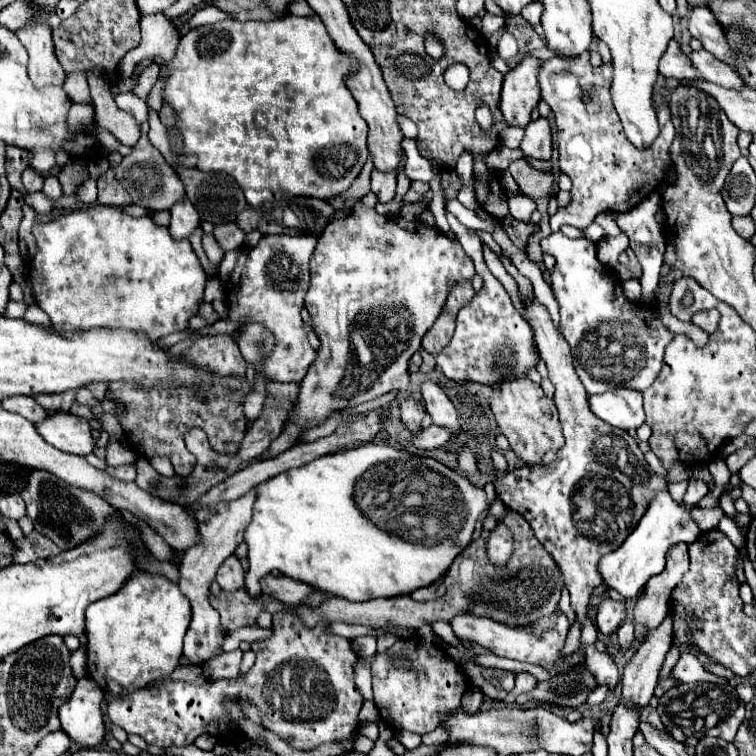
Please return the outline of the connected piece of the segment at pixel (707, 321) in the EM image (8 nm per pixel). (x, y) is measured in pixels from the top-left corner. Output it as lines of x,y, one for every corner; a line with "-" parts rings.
715,308
713,310
695,312
695,316
691,316
691,322
695,326
699,326
701,330
705,330
707,334
713,334
717,330
717,324
719,324
719,312

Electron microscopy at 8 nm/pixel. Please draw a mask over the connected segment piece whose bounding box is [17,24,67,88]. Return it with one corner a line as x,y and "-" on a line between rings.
47,24
39,26
27,26
17,32
17,38
25,46
29,54
29,64
27,64
27,74
35,88
45,88
45,86
63,86
67,74
59,66
55,52
53,52
53,42
51,42
51,28

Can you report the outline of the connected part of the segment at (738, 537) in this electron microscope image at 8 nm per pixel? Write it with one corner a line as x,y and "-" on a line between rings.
723,516
723,518
721,518
719,530
721,530
735,546
741,546
741,544
743,544
743,534
741,534
741,530
737,528
737,524
735,524
729,516

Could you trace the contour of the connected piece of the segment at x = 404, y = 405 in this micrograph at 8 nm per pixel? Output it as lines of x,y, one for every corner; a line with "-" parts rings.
405,398
405,400
399,404
399,410
401,410
401,422
403,422
403,426
405,426
411,434
419,434
419,432
421,432
421,422
423,422
423,418
425,418
423,404
421,404
419,400

